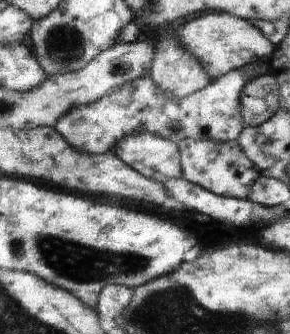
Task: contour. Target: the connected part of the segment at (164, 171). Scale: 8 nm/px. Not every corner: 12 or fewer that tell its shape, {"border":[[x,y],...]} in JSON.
{"border":[[144,132],[118,156],[162,183],[186,176],[179,144]]}

